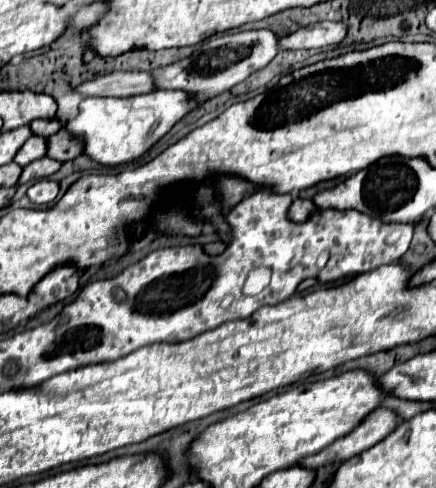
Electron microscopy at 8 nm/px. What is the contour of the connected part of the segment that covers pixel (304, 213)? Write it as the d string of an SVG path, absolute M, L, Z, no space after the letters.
M295 198L295 200L293 200L291 218L293 218L293 220L299 220L299 218L301 218L301 220L307 220L307 218L309 218L309 216L311 216L315 210L317 209L312 201Z

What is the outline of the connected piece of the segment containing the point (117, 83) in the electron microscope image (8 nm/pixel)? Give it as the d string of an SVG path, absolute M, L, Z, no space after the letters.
M111 72L87 80L75 88L75 92L81 96L131 96L153 90L155 82L149 72Z

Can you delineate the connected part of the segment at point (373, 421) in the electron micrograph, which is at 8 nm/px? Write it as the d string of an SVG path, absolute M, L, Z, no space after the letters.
M379 408L375 414L371 414L371 418L367 418L367 422L363 422L363 426L359 426L359 430L355 430L355 434L347 434L347 438L339 438L339 442L333 442L331 446L327 446L327 450L315 454L315 458L303 458L303 462L299 464L307 468L321 468L325 464L349 460L375 446L375 442L387 438L397 428L397 424L399 424L399 416L393 410Z

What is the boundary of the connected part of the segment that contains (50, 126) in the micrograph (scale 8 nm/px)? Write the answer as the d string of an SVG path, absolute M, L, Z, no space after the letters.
M53 118L53 120L39 120L39 122L31 122L31 130L33 130L33 134L37 134L37 136L49 138L51 134L59 132L59 122L55 122L55 118Z

